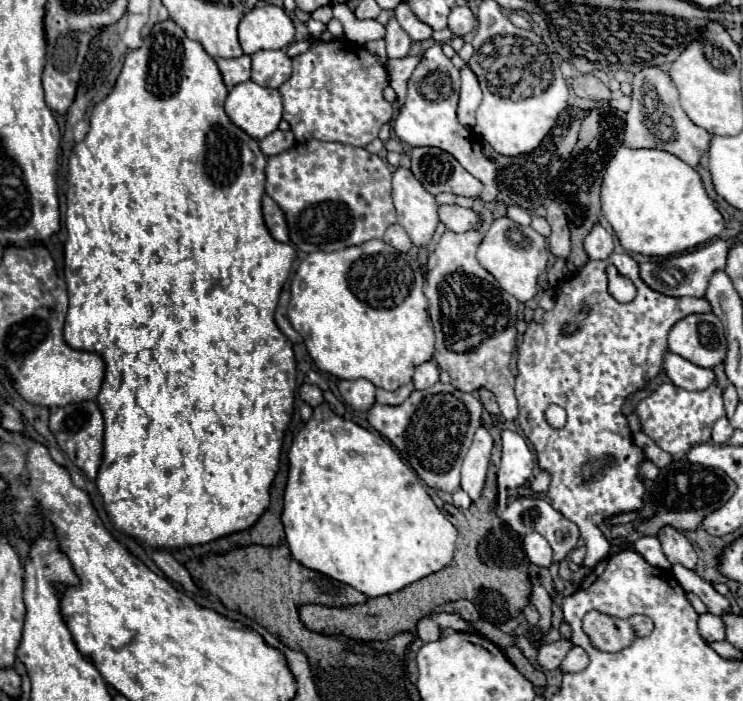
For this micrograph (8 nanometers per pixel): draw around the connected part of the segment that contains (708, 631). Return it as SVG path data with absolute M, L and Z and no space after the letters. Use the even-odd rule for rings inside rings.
M702 613L698 617L698 631L706 641L724 641L724 621L712 613Z

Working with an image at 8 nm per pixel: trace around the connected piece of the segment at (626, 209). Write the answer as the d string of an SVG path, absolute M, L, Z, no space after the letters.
M620 147L606 167L600 198L604 217L630 253L668 257L698 247L724 229L724 219L706 195L698 171L660 149Z

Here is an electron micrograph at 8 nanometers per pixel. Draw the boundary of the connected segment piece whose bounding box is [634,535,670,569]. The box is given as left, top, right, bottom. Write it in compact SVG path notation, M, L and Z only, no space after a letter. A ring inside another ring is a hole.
M648 535L640 537L640 539L634 543L634 549L636 549L636 553L640 553L650 565L662 567L662 569L670 569L670 563L668 563L668 559L664 557L662 547L660 547L660 541L658 541L656 537L648 537Z

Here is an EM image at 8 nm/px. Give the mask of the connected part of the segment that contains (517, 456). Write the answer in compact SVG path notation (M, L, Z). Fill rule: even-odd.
M502 431L502 463L498 469L500 495L522 487L534 469L534 457L526 445L526 439L516 431Z

